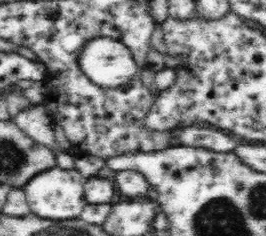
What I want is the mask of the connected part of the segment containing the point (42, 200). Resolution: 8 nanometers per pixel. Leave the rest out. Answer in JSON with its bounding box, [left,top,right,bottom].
[23,166,87,220]

